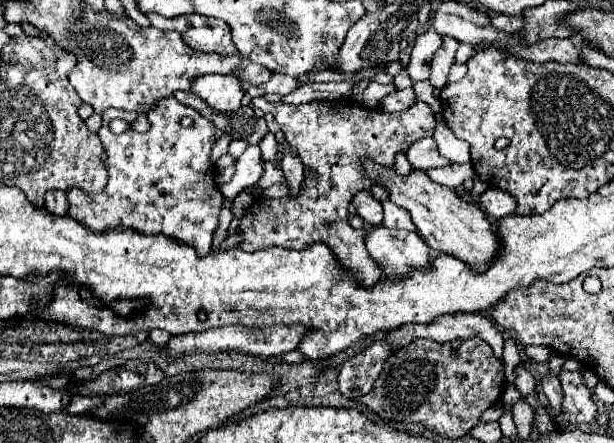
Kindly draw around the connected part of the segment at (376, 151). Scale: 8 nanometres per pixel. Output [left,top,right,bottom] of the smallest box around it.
[239,97,435,285]

